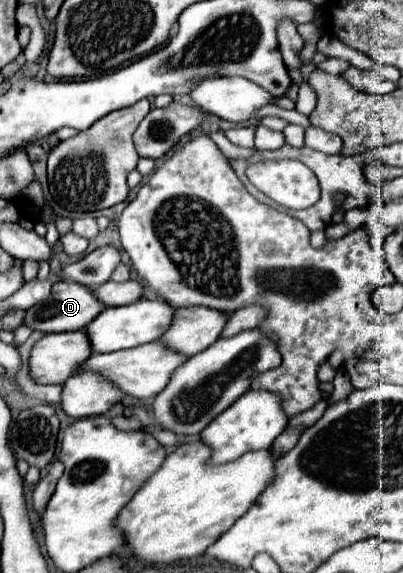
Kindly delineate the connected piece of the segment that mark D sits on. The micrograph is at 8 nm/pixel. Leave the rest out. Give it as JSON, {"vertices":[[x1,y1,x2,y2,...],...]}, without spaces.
{"vertices":[[58,281,52,285,52,293,50,293,48,301,38,303,26,311,24,325,28,325,32,331,40,331,40,333,60,333,62,329,78,331,84,325,88,325,100,311,102,311,102,303,96,299,96,295,90,287,78,285,78,283,68,283,68,281]]}

